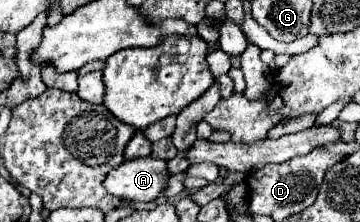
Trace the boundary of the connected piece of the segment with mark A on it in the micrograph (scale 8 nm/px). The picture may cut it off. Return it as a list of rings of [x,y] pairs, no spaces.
[[[148,156],[142,160],[126,160],[122,166],[114,168],[104,180],[104,186],[110,194],[132,202],[154,202],[164,196],[168,178],[166,160]]]

